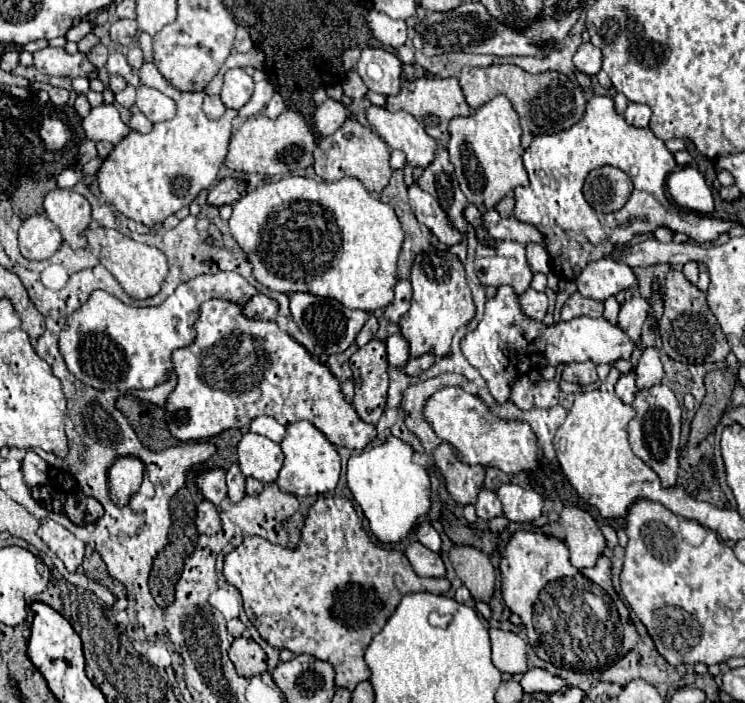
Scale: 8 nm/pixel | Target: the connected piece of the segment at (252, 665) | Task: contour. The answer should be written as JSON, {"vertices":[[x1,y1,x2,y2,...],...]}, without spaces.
{"vertices":[[239,636,233,640,229,648,229,658,237,670,239,676,251,678,257,674,263,674,267,670,267,656,261,650,261,646,245,636]]}

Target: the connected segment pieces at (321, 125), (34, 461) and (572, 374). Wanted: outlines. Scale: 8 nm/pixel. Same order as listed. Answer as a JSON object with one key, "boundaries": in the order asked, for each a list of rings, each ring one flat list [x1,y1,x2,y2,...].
{"boundaries":[[[327,98,321,106,315,108,313,112,313,124,319,136,331,136,347,118,343,104]],[[27,450,23,462,21,462,21,472,25,476,25,484,29,488,41,486,47,482,47,462,41,460,33,450]],[[591,360,581,362,581,364,567,364,561,372,561,378,567,382,575,382,579,386,589,386,597,382,597,372,595,364]]]}

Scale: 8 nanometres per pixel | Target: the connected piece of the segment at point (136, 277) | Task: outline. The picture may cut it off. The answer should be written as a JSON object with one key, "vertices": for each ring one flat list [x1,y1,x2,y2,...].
{"vertices":[[87,228,85,230,85,236,89,240,89,248,91,252,99,258,99,262,117,278,117,282,121,284,121,288,131,296,131,298,137,298,137,300,143,300,143,298,149,298,149,296,155,296,167,276,167,258,165,254,155,248,155,246,147,246,147,244,141,244,141,242,135,242,133,238,127,238,123,236,121,232,117,230,111,230,111,228]]}

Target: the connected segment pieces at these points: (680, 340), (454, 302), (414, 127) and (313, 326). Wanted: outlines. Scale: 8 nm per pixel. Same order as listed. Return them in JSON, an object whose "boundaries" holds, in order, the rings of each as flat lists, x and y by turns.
{"boundaries":[[[671,268,665,278,665,312,659,320,659,332,663,340,663,350,677,362,683,364,707,364,707,362,725,362,729,354,729,344,723,330,719,328,717,318,705,302,705,292,689,284,681,270]],[[429,250,415,256,411,270,413,300,407,316,399,328,411,346,411,356,433,352,435,356,447,356,453,334,475,316,471,290,465,280,465,268,461,260,449,250]],[[369,106,365,118,371,128,391,146,405,152,413,168,427,168,435,156,437,142,423,130,423,126,405,110,389,112,381,106]],[[293,294,291,316,297,322,299,330,315,342,315,352,325,354,325,356,345,352,355,342,355,336,359,334,365,320,369,318,369,314,363,310,347,310,337,300,319,298,313,294]]]}

